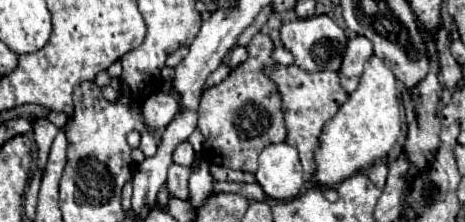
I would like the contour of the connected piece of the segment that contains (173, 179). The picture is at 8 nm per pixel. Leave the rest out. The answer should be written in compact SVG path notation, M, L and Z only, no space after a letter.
M171 164L169 168L169 176L167 176L167 188L169 194L187 200L187 178L191 174L189 166L179 166L179 164Z

